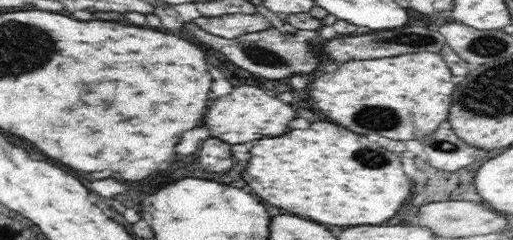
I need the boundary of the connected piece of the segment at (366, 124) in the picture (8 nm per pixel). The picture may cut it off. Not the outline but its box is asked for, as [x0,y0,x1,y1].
[311,52,455,140]

